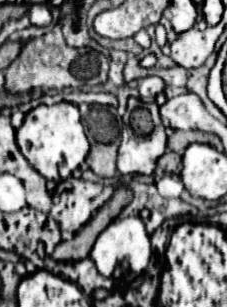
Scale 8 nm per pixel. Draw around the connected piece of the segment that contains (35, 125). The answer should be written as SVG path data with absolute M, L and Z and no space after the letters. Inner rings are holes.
M59 102L53 106L37 106L25 114L23 126L17 130L17 146L29 164L47 180L61 182L71 176L79 164L83 164L89 152L89 140L81 126L81 116L75 104Z

